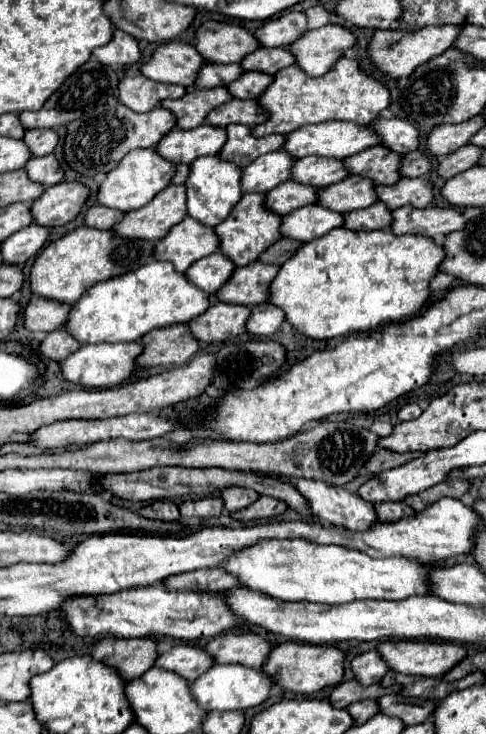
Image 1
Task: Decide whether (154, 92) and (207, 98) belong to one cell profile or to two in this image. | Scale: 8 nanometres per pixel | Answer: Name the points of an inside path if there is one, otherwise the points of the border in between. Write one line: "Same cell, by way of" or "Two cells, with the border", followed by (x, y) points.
Two cells, with the border (159, 106), (159, 104), (162, 101), (165, 101), (166, 99), (179, 99), (180, 97), (183, 97), (187, 93), (187, 90)

